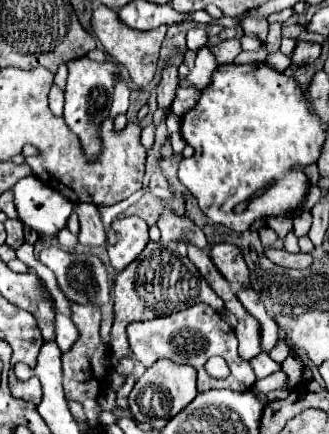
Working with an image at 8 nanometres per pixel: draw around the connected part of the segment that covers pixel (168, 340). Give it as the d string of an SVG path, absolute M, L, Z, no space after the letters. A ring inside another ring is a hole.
M194 304L188 310L180 310L170 316L162 316L150 322L134 322L128 326L128 340L134 358L138 358L146 368L152 366L158 358L168 358L176 364L192 364L198 370L198 392L206 392L212 388L228 388L234 392L246 392L256 382L254 370L250 362L238 356L238 340L234 330L222 320L220 312L216 312L208 304ZM212 356L222 356L230 366L230 380L214 380L206 374L204 364Z

